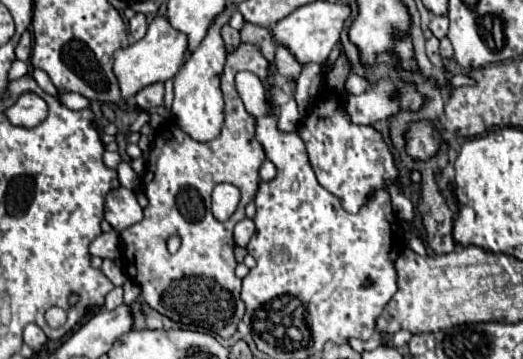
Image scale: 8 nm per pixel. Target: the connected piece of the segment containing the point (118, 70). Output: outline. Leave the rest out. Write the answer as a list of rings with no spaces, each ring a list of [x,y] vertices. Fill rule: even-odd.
[[[155,16],[149,24],[149,30],[145,34],[143,40],[131,44],[125,50],[117,50],[115,52],[115,66],[113,72],[119,80],[121,86],[121,94],[125,98],[131,98],[137,94],[137,90],[141,90],[143,86],[151,84],[151,82],[165,82],[169,78],[173,78],[179,68],[183,66],[187,54],[189,54],[189,46],[187,46],[187,38],[183,32],[175,30],[169,20],[165,16]]]

